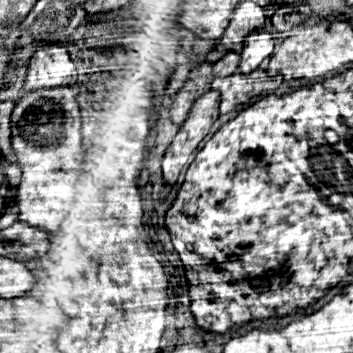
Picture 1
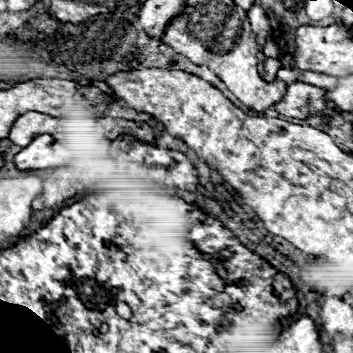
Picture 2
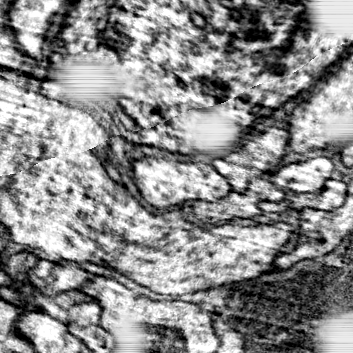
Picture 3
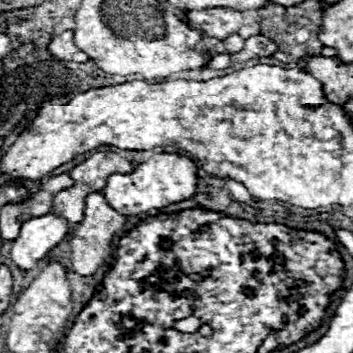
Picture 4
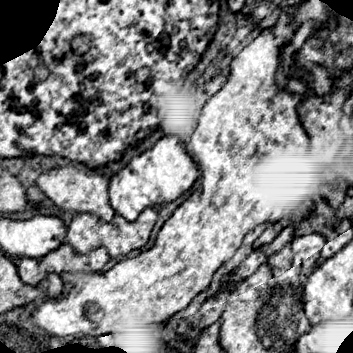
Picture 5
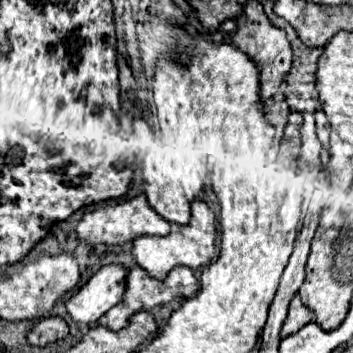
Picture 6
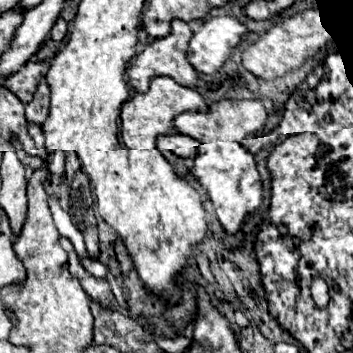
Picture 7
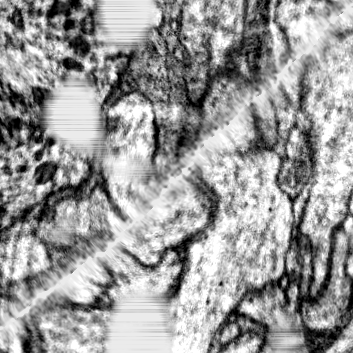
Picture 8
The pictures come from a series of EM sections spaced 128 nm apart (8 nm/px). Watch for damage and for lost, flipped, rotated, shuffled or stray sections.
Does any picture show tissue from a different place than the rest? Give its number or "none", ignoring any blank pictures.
none

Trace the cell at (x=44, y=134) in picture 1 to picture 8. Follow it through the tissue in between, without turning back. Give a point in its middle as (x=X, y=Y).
(x=327, y=314)

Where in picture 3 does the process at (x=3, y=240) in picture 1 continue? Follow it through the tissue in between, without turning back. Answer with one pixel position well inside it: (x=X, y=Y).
(x=51, y=280)

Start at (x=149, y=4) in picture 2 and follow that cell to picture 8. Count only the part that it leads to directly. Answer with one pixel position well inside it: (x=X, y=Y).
(x=271, y=310)

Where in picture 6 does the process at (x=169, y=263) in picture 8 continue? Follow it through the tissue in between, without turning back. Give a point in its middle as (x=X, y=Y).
(x=143, y=293)

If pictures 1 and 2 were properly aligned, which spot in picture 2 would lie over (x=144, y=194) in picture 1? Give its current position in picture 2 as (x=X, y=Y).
(x=216, y=169)

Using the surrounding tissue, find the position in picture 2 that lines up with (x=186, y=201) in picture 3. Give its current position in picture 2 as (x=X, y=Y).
(x=159, y=149)

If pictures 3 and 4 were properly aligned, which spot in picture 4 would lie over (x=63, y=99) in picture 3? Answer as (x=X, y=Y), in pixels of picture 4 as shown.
(x=301, y=201)

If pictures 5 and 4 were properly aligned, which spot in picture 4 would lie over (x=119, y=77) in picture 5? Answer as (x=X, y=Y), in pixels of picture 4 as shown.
(x=219, y=276)

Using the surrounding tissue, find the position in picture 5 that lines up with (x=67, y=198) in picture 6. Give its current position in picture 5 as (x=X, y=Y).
(x=56, y=128)

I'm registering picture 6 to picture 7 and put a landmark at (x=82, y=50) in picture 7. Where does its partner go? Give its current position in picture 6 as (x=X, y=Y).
(x=229, y=337)

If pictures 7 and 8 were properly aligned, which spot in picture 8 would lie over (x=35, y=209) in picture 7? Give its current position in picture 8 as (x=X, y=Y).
(x=347, y=179)

